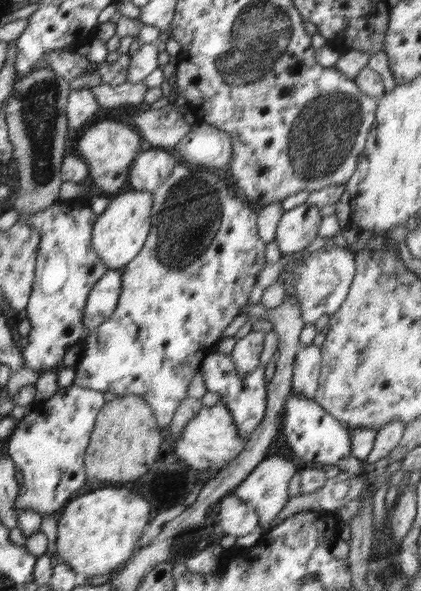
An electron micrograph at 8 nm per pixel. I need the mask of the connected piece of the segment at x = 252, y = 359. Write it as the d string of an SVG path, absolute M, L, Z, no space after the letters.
M251 330L245 337L237 340L229 355L235 362L236 370L241 377L260 365L260 353L263 351L264 339L264 332Z

